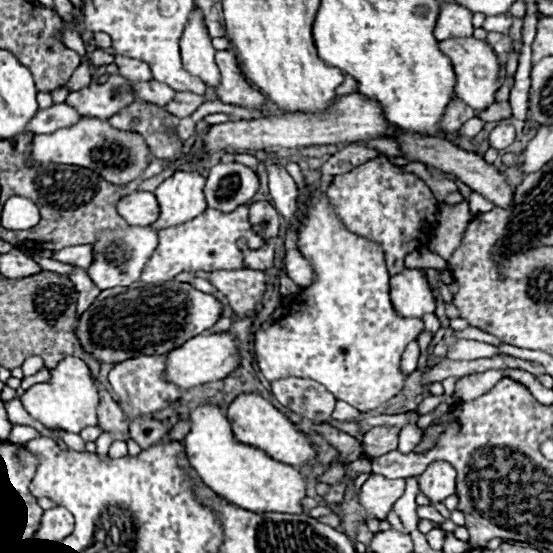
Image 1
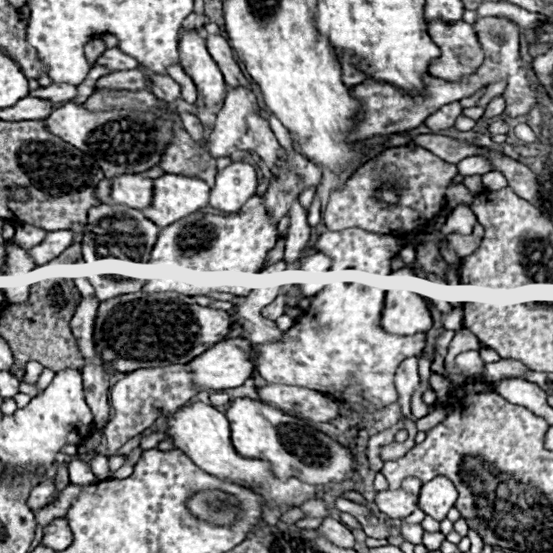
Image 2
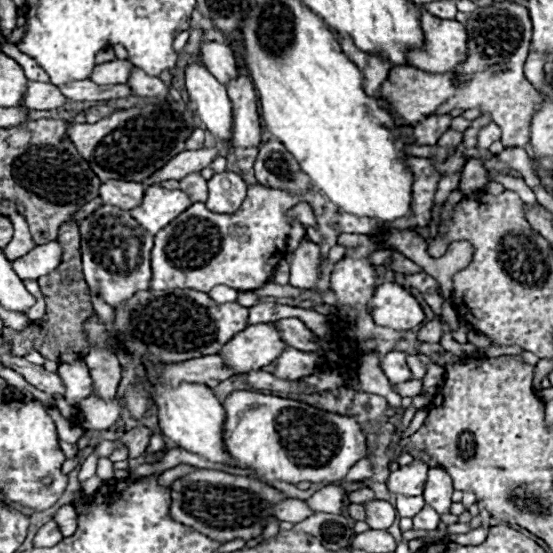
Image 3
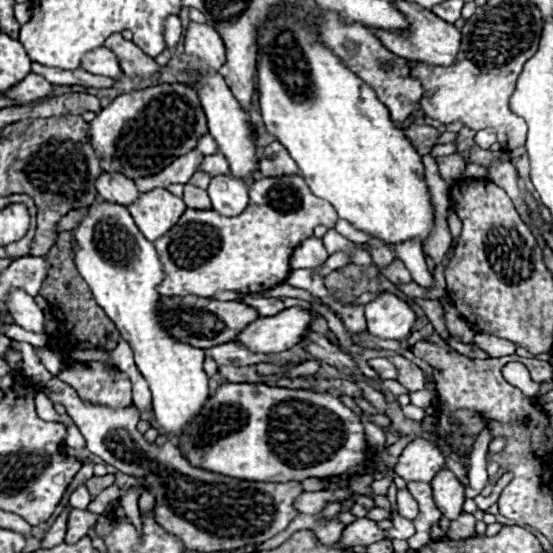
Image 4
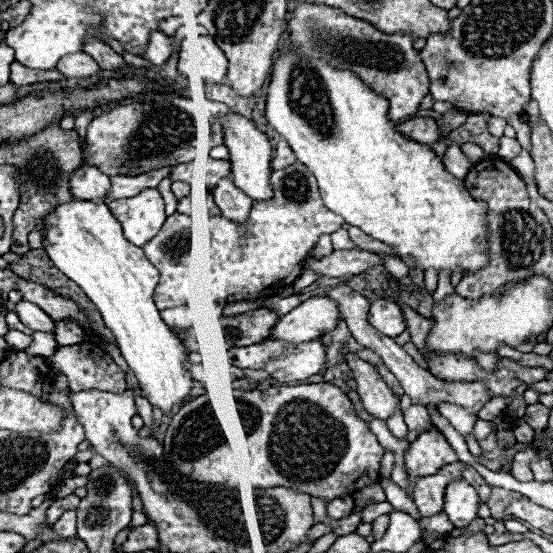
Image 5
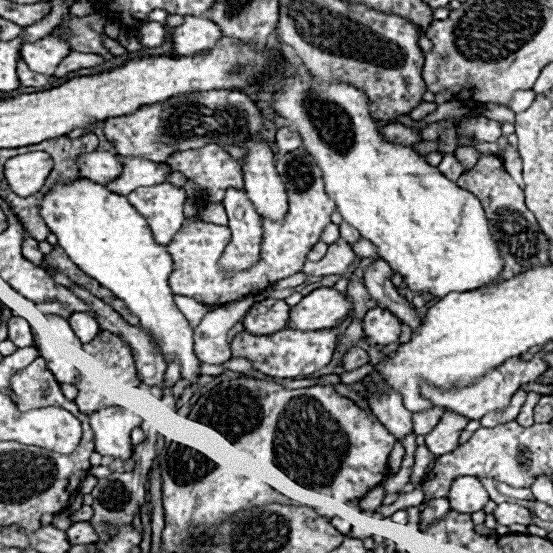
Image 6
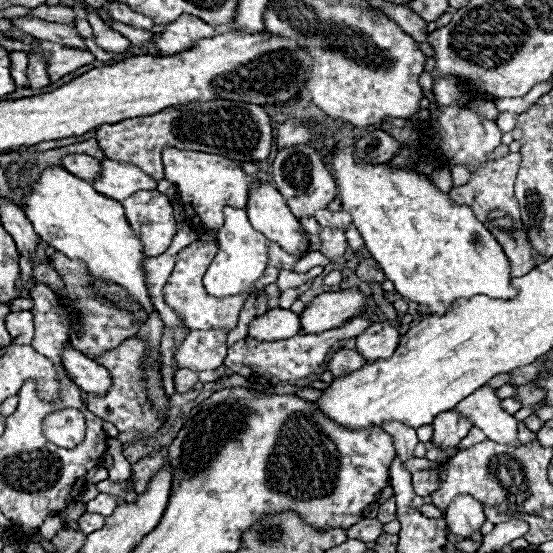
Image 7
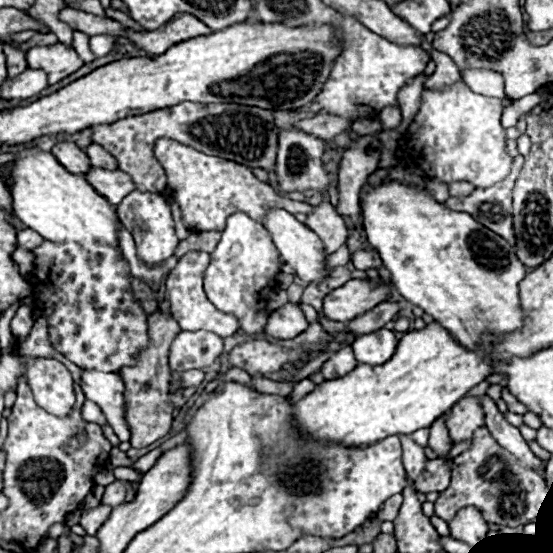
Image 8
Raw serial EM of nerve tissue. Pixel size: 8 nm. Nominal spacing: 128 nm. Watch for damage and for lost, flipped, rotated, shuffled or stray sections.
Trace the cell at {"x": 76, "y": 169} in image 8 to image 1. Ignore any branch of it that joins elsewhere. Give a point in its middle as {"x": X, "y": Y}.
{"x": 140, "y": 209}

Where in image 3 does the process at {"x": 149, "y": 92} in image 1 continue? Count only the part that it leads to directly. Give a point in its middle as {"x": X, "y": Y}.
{"x": 87, "y": 91}

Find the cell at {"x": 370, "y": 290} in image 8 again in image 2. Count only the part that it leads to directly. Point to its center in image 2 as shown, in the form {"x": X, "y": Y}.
{"x": 231, "y": 362}

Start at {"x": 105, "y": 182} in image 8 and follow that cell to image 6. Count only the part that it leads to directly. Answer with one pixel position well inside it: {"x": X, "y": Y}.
{"x": 136, "y": 172}

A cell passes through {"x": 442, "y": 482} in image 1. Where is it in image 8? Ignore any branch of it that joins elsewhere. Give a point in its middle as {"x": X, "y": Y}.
{"x": 469, "y": 527}

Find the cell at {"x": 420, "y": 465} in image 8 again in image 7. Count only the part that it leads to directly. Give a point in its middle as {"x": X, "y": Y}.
{"x": 406, "y": 439}

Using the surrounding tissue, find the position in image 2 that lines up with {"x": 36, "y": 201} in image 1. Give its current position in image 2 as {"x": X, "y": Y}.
{"x": 34, "y": 179}

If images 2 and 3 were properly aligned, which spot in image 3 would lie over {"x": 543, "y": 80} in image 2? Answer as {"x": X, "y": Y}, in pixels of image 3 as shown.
{"x": 540, "y": 84}

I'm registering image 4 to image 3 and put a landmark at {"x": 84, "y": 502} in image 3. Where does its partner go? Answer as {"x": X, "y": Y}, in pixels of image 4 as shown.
{"x": 83, "y": 507}

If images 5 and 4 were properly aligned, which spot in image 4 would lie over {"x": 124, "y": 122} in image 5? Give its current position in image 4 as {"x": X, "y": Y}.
{"x": 136, "y": 113}

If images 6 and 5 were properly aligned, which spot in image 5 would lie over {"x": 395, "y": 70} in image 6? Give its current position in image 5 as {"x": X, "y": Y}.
{"x": 397, "y": 73}

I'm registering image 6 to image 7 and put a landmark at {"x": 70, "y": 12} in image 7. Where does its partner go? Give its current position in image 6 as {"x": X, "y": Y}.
{"x": 71, "y": 11}

